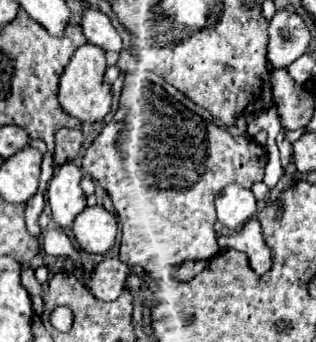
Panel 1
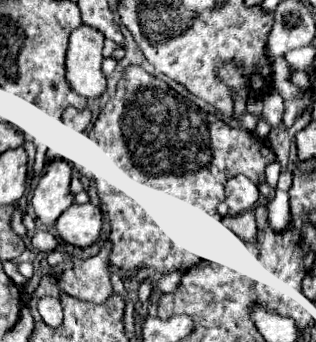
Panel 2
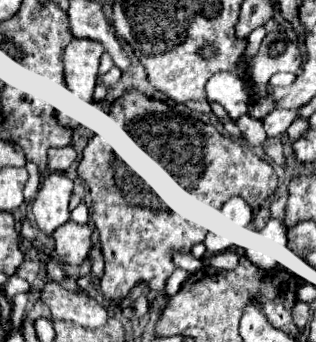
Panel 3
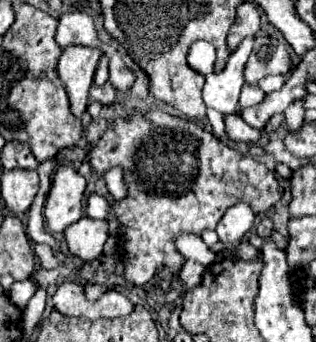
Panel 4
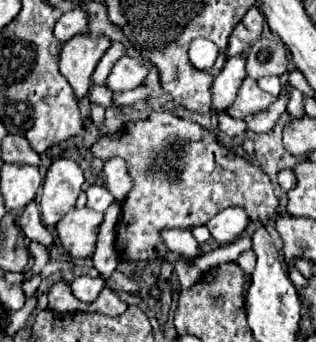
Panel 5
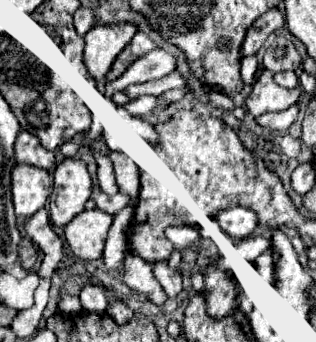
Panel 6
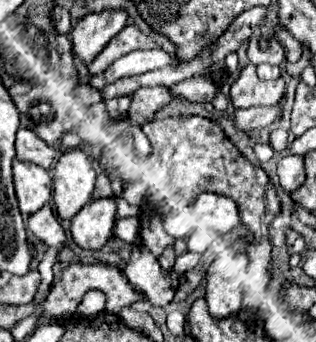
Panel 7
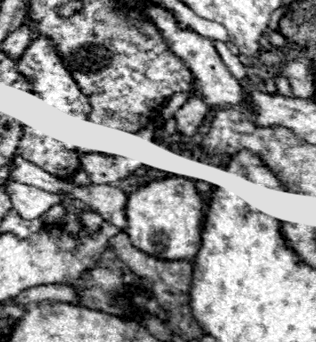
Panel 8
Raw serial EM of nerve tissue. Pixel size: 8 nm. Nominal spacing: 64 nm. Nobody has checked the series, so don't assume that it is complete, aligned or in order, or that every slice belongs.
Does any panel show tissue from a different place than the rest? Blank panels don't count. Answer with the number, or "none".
8

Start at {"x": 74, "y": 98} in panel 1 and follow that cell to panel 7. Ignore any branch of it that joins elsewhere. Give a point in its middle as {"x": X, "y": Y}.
{"x": 93, "y": 32}

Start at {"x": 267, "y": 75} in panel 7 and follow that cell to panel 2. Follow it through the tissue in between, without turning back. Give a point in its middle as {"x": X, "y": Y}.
{"x": 302, "y": 59}

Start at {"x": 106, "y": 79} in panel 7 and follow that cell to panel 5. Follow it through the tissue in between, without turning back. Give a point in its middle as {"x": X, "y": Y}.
{"x": 127, "y": 74}

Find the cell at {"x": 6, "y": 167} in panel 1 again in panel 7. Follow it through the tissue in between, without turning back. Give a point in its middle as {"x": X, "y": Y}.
{"x": 34, "y": 184}

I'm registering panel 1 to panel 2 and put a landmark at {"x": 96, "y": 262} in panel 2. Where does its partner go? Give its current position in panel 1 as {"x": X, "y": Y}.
{"x": 109, "y": 266}

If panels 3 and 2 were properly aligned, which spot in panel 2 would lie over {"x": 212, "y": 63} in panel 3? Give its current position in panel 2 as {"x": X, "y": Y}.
{"x": 219, "y": 44}

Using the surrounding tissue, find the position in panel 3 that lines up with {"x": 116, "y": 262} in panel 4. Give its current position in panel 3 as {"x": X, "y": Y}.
{"x": 98, "y": 272}

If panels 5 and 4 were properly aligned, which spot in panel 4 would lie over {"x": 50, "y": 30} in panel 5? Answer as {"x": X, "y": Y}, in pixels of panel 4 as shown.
{"x": 48, "y": 38}

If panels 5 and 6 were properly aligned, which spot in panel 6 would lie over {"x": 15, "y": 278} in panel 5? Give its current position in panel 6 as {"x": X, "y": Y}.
{"x": 25, "y": 276}

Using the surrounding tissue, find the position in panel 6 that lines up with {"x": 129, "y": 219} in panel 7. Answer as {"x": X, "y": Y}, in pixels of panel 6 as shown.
{"x": 125, "y": 226}

